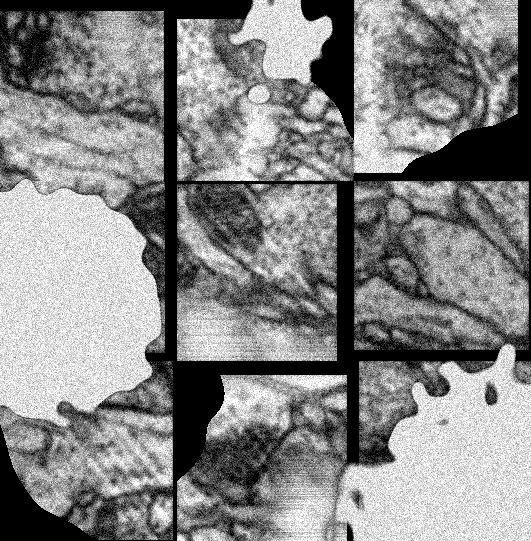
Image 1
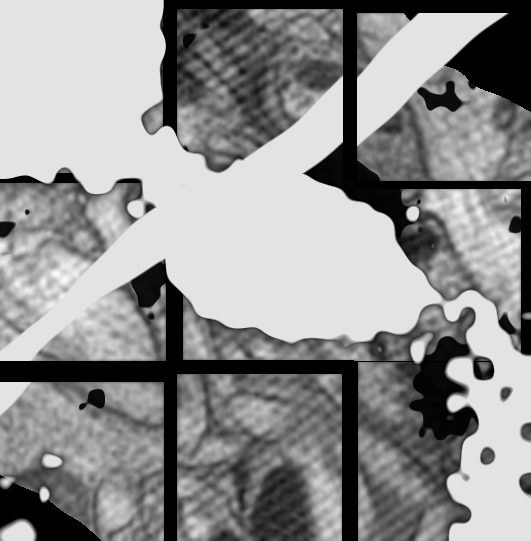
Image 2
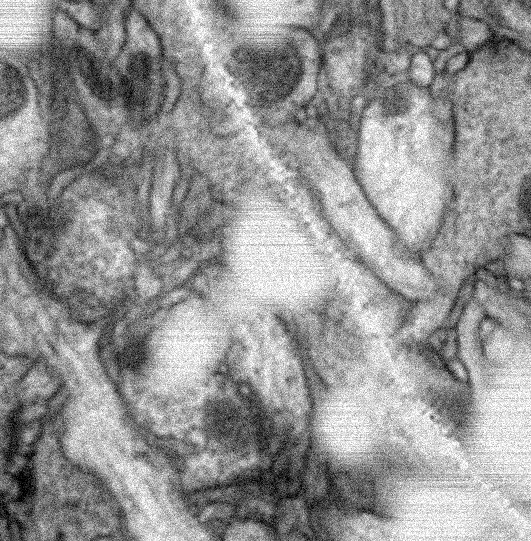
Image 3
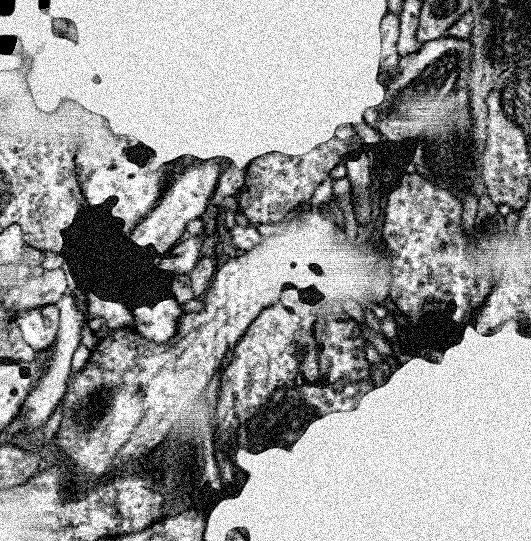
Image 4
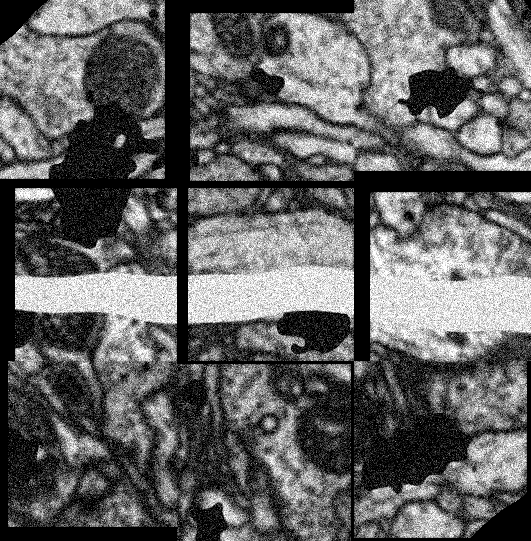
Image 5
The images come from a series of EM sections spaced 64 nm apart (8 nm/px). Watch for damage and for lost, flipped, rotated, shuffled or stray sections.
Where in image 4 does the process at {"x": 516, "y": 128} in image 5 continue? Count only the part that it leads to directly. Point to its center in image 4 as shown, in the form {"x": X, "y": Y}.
{"x": 0, "y": 339}

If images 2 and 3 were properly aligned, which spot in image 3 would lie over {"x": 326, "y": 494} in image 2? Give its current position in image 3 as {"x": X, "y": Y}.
{"x": 388, "y": 420}

